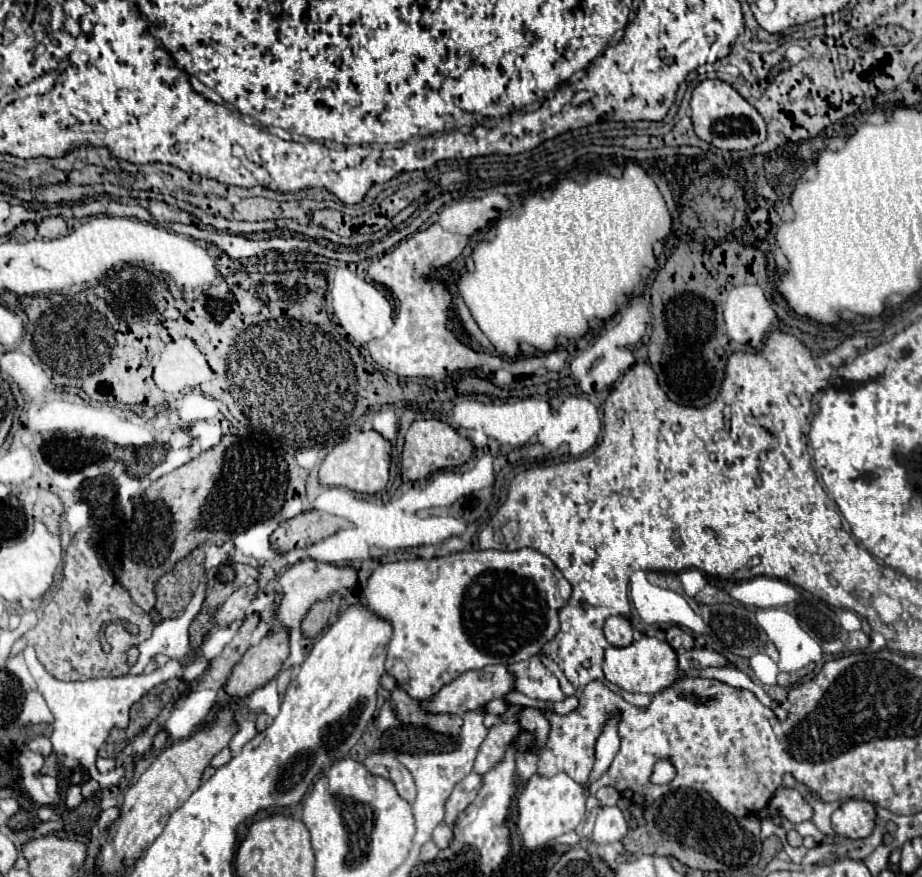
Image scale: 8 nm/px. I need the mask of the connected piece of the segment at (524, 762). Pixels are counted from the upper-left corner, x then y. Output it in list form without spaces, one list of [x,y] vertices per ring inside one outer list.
[[[533,749],[525,751],[517,757],[517,773],[519,773],[521,781],[525,781],[537,773],[537,761],[539,761],[539,755]]]

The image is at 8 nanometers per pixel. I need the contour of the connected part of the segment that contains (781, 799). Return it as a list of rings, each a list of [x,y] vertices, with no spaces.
[[[779,787],[779,789],[775,789],[769,805],[773,809],[777,809],[777,813],[781,813],[781,817],[785,817],[791,823],[809,821],[811,815],[813,815],[813,811],[805,803],[805,799],[797,793],[797,789],[791,789],[791,787]]]

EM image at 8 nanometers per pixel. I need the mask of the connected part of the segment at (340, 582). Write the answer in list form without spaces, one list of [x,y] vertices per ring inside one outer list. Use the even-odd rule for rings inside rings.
[[[303,559],[297,561],[295,565],[291,565],[279,579],[281,583],[281,601],[275,607],[275,619],[283,623],[283,627],[287,627],[287,631],[295,629],[301,625],[303,617],[307,615],[307,611],[317,603],[317,601],[325,601],[329,599],[333,593],[341,591],[341,589],[351,589],[357,585],[357,571],[351,567],[335,567],[335,565],[327,565],[327,563],[315,563],[313,559]]]

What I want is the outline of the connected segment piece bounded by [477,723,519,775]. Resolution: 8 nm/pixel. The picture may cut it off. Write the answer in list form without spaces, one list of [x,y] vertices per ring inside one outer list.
[[[499,723],[489,729],[487,739],[483,741],[477,753],[477,773],[487,773],[505,753],[507,745],[519,735],[519,723]]]

